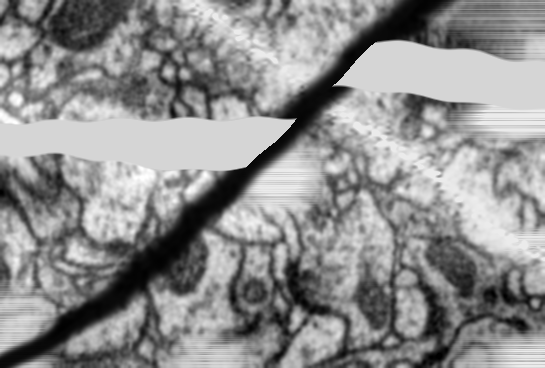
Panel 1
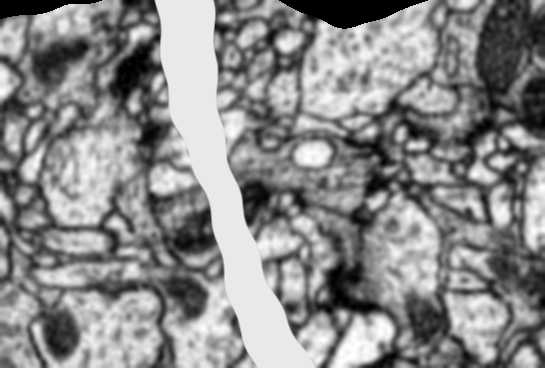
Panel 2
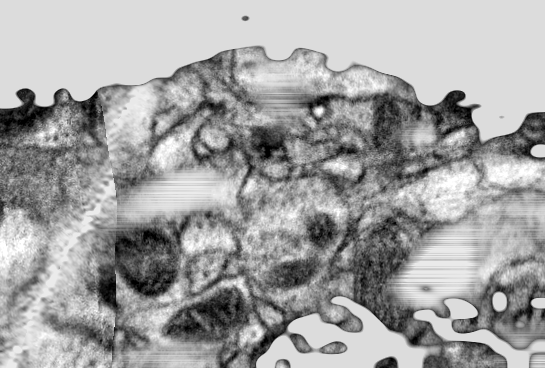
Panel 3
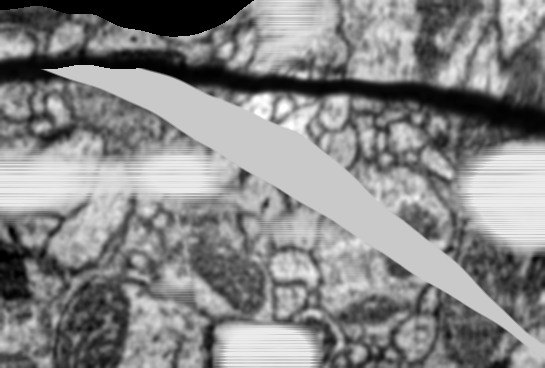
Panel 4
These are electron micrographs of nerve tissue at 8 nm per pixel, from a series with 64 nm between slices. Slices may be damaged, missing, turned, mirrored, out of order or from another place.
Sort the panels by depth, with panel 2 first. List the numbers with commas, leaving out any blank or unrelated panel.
2, 1, 3, 4

